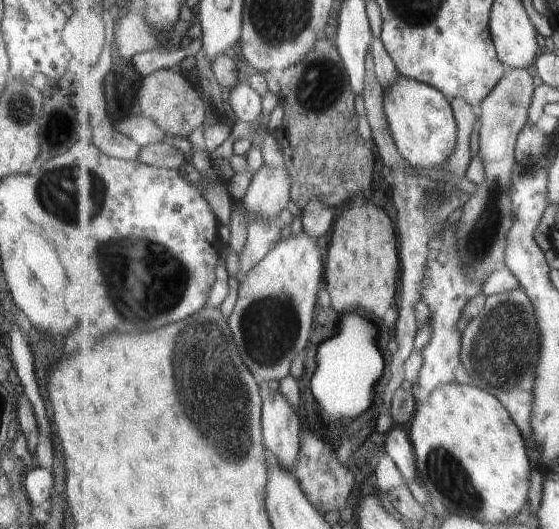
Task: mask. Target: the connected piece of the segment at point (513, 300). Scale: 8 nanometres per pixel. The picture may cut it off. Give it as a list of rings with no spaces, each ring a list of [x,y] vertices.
[[[517,289],[488,296],[485,307],[464,331],[462,363],[471,384],[497,395],[524,431],[533,452],[540,456],[533,418],[536,410],[537,374],[541,360],[543,333],[537,309],[526,290]]]

